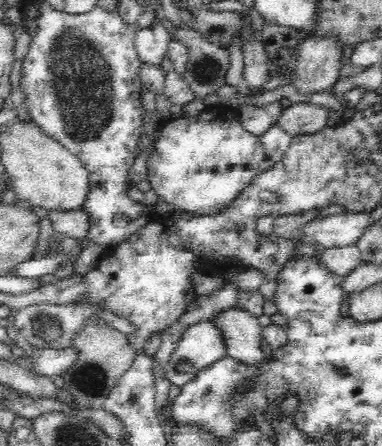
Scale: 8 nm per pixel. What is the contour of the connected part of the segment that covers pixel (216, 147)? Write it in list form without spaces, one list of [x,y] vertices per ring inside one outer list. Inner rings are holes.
[[[183,114],[163,124],[154,138],[151,152],[145,158],[146,179],[150,182],[150,188],[156,192],[156,196],[164,198],[176,209],[191,216],[214,217],[234,206],[236,198],[260,174],[260,164],[266,159],[258,135],[246,130],[238,120],[228,120],[220,114],[218,118],[208,118],[204,122],[204,116],[200,120],[200,115],[198,118],[192,118],[192,115]]]

